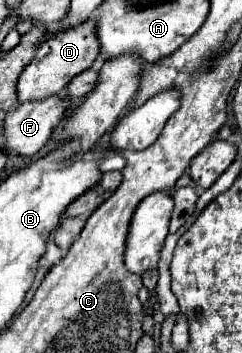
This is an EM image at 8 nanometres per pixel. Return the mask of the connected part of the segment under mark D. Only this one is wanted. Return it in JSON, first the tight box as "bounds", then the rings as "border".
{"bounds":[17,17,99,103],"border":[[[89,17],[87,23],[77,25],[75,29],[63,29],[55,33],[55,37],[49,37],[41,45],[41,49],[47,49],[47,55],[35,57],[19,77],[19,83],[17,83],[19,103],[45,99],[49,95],[61,93],[75,75],[79,75],[81,71],[93,65],[93,61],[99,57],[99,41],[95,41],[95,17]]]}

